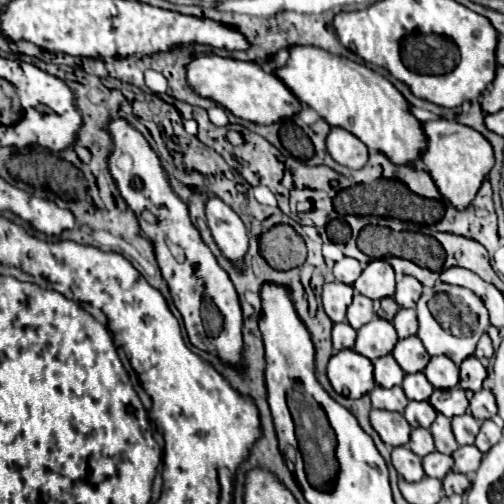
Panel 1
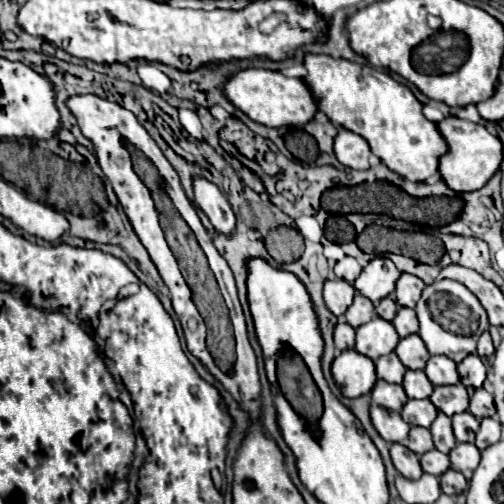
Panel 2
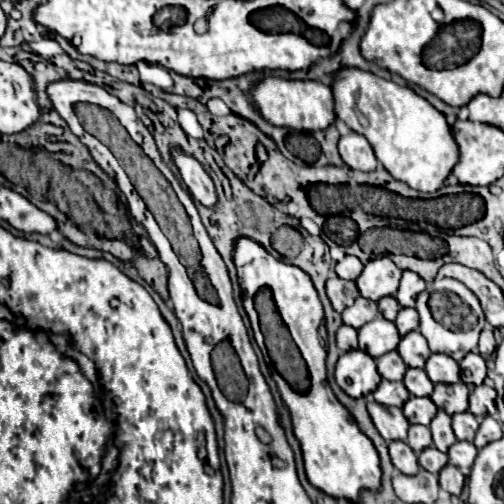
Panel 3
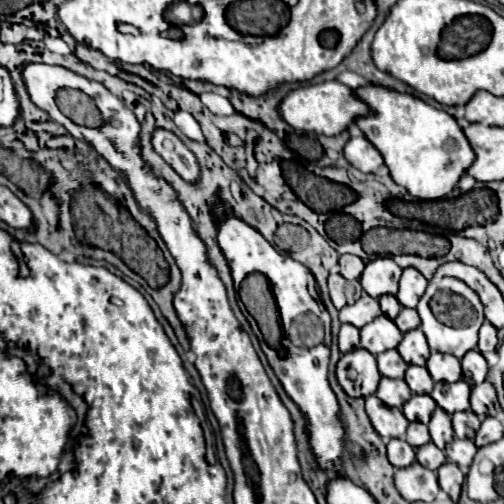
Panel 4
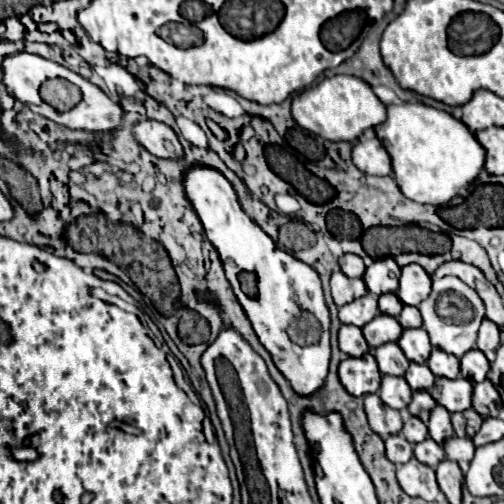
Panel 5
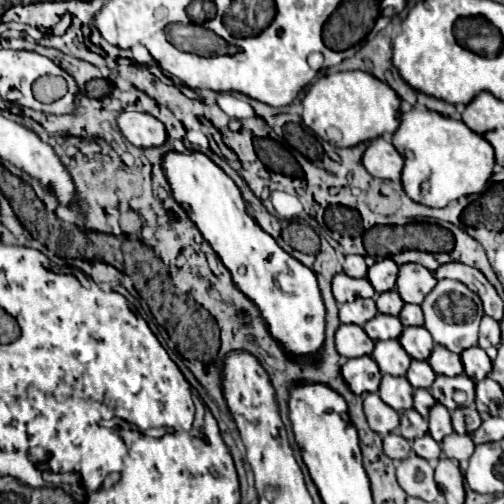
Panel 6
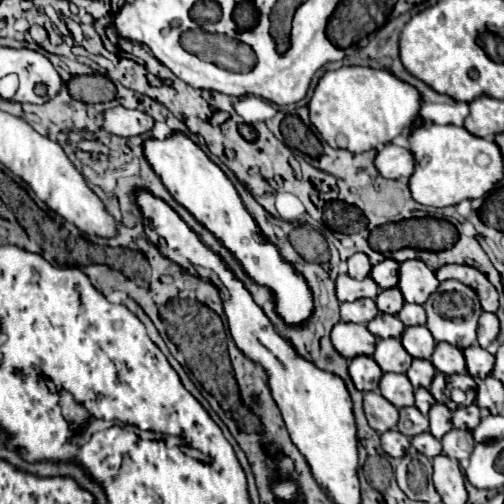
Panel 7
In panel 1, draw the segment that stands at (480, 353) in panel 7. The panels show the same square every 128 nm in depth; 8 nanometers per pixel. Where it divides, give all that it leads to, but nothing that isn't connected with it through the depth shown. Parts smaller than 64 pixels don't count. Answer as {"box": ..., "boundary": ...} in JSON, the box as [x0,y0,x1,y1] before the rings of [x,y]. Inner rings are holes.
{"box":[460,356,486,392],"boundary":[[[470,356],[460,366],[460,388],[478,392],[482,390],[482,382],[486,378],[486,368],[480,364],[476,356]]]}

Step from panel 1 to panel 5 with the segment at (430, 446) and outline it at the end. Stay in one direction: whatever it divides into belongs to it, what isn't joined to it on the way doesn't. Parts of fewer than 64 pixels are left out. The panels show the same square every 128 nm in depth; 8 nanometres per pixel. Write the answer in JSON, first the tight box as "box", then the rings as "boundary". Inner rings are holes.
{"box":[402,416,428,444],"boundary":[[[410,416],[410,418],[406,418],[406,422],[404,422],[402,434],[404,434],[404,438],[406,438],[410,444],[418,444],[418,442],[422,442],[422,440],[428,438],[428,428],[426,428],[426,424],[424,424],[422,420],[416,420],[414,416]]]}

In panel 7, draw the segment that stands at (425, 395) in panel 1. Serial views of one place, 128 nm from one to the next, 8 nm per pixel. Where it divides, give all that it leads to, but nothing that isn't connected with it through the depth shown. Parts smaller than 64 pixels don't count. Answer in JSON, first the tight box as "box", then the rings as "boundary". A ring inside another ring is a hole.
{"box":[406,360,436,388],"boundary":[[[412,360],[412,366],[406,372],[414,388],[428,388],[428,384],[432,384],[434,380],[434,374],[436,368],[432,368],[430,360]]]}

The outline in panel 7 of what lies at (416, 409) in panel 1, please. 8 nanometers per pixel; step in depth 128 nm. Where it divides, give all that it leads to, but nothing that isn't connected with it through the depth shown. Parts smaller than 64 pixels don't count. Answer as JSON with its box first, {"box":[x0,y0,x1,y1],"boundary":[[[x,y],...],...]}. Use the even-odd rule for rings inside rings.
{"box":[416,388,436,414],"boundary":[[[416,388],[416,408],[422,412],[422,414],[428,414],[430,406],[436,402],[432,400],[432,394],[426,390],[426,388]]]}

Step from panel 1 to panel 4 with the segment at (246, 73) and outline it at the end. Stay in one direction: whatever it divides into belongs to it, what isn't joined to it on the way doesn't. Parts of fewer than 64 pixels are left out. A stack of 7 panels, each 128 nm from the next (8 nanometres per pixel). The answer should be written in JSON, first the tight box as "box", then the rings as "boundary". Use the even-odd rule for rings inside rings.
{"box":[278,80,368,136],"boundary":[[[332,80],[332,82],[320,82],[310,86],[300,86],[292,92],[288,92],[282,102],[278,104],[280,118],[290,124],[294,131],[299,133],[314,133],[316,135],[336,136],[346,130],[350,122],[354,122],[356,116],[368,114],[368,108],[362,100],[354,96],[354,90]]]}

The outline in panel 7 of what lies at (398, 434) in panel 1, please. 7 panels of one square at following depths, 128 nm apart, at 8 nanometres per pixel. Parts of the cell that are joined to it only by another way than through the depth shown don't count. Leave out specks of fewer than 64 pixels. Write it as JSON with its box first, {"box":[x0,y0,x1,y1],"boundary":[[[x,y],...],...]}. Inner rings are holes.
{"box":[364,390,398,434],"boundary":[[[378,390],[364,394],[364,412],[370,428],[378,434],[396,428],[398,424],[398,408],[388,404],[388,400],[384,400],[384,396],[380,396]]]}

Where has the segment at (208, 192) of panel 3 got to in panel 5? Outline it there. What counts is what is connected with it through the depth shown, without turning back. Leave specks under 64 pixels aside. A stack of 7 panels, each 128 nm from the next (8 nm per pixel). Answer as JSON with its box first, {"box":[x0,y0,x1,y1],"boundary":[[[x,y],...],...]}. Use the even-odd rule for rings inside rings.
{"box":[134,120,184,160],"boundary":[[[156,120],[138,122],[134,126],[134,134],[136,134],[136,140],[150,154],[154,154],[158,158],[170,158],[170,160],[184,158],[184,150],[182,150],[178,136],[174,134],[174,130],[170,126],[166,126],[162,122],[156,122]]]}

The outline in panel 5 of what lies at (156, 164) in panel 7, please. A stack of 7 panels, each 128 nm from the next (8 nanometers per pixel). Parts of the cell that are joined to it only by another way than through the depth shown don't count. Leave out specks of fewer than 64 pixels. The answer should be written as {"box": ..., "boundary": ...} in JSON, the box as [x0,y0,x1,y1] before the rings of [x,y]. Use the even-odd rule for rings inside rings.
{"box":[184,166,330,396],"boundary":[[[194,166],[186,172],[184,186],[186,186],[186,196],[192,204],[192,208],[196,210],[196,214],[198,214],[204,230],[206,230],[208,240],[218,250],[220,260],[222,260],[224,270],[226,270],[226,278],[232,284],[233,292],[262,346],[268,350],[276,368],[284,374],[284,378],[290,382],[292,390],[298,396],[314,396],[324,386],[324,380],[328,374],[328,362],[330,362],[330,332],[328,332],[330,330],[330,316],[328,316],[328,308],[324,302],[322,284],[320,284],[318,274],[308,264],[304,264],[298,258],[294,258],[292,254],[280,250],[274,244],[274,240],[256,222],[252,222],[244,214],[244,210],[238,204],[238,198],[236,198],[232,184],[220,172],[216,172],[212,168],[204,168],[204,166]],[[242,270],[258,274],[258,292],[260,292],[258,298],[248,297],[240,288],[238,274]]]}

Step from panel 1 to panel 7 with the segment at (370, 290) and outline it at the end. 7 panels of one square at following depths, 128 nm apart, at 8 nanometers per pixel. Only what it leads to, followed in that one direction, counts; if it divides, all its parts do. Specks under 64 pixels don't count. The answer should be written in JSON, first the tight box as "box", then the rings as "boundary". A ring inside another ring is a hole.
{"box":[370,258,398,288],"boundary":[[[386,258],[372,268],[370,276],[380,288],[394,288],[398,286],[398,262],[392,258]]]}

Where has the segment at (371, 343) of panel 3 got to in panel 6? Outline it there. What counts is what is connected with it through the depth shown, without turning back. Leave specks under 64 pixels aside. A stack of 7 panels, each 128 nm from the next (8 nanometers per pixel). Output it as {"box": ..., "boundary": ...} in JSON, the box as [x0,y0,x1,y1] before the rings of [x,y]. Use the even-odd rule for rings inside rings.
{"box":[364,314,404,340],"boundary":[[[376,314],[376,320],[370,320],[364,326],[364,332],[372,338],[372,340],[390,340],[390,338],[398,338],[402,334],[404,326],[396,316],[386,316],[386,314]]]}

